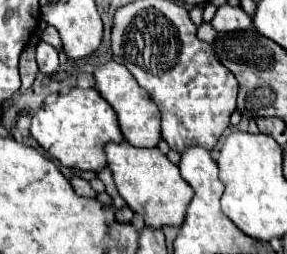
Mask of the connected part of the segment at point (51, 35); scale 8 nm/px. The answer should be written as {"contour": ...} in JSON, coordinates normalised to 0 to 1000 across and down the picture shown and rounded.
{"contour":[[[164,98],[143,130],[136,130],[136,161],[157,161],[171,177],[185,177],[199,201],[213,201],[213,154],[206,154],[206,130],[185,98]]]}

